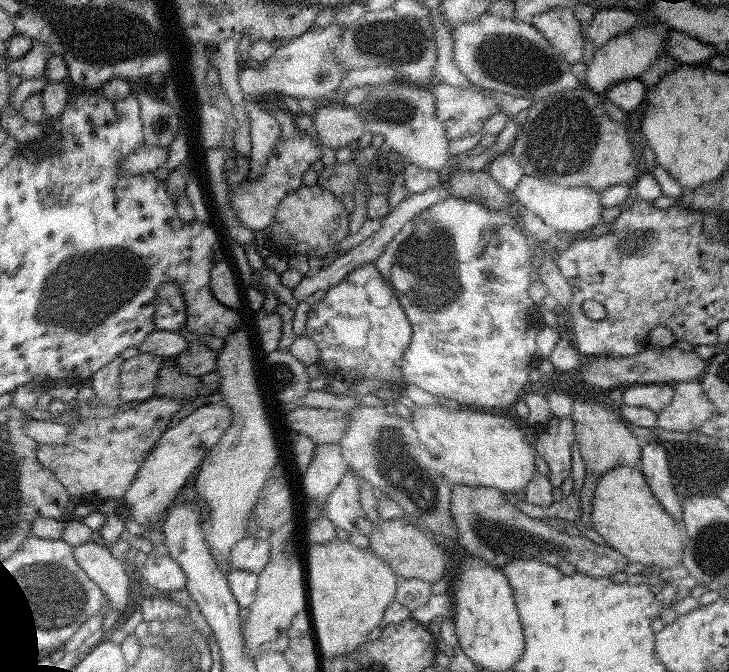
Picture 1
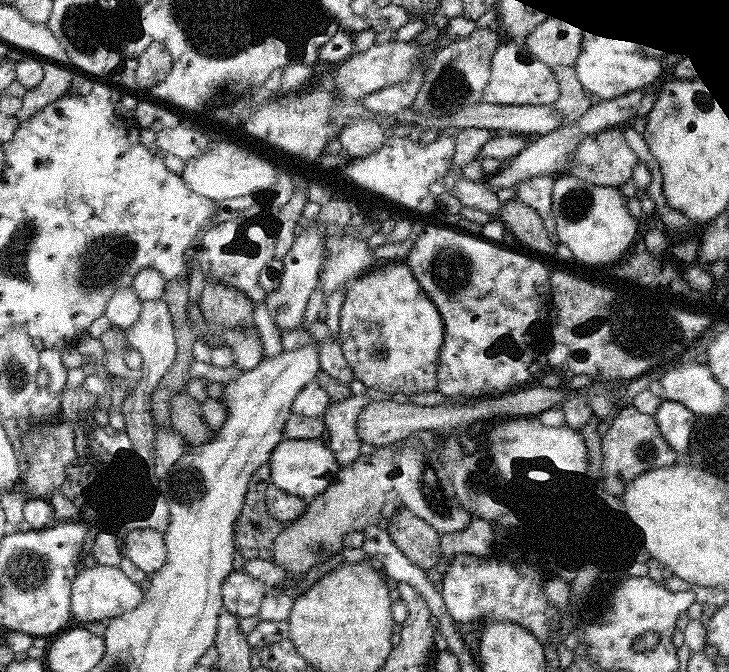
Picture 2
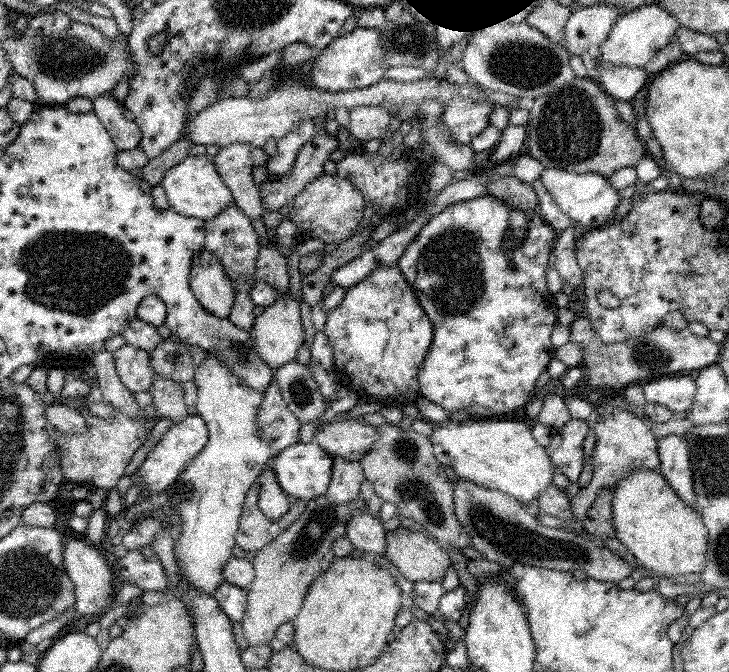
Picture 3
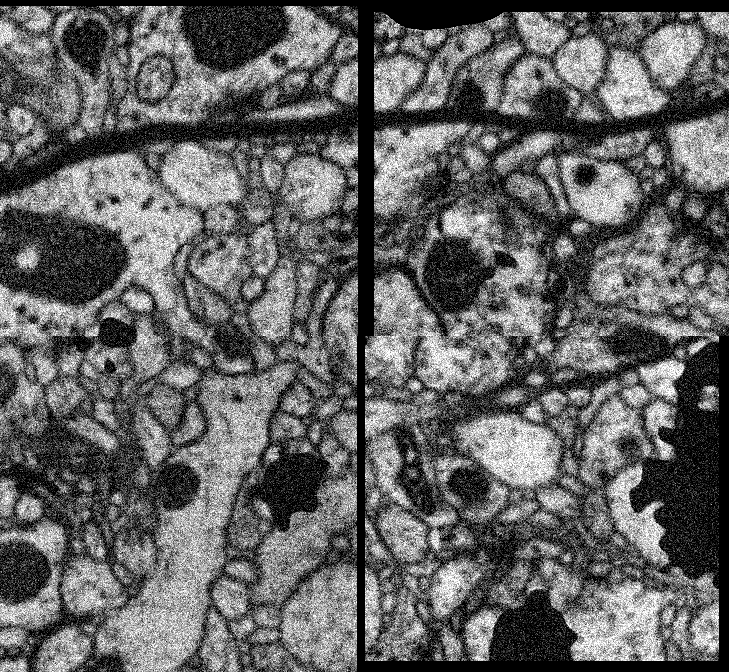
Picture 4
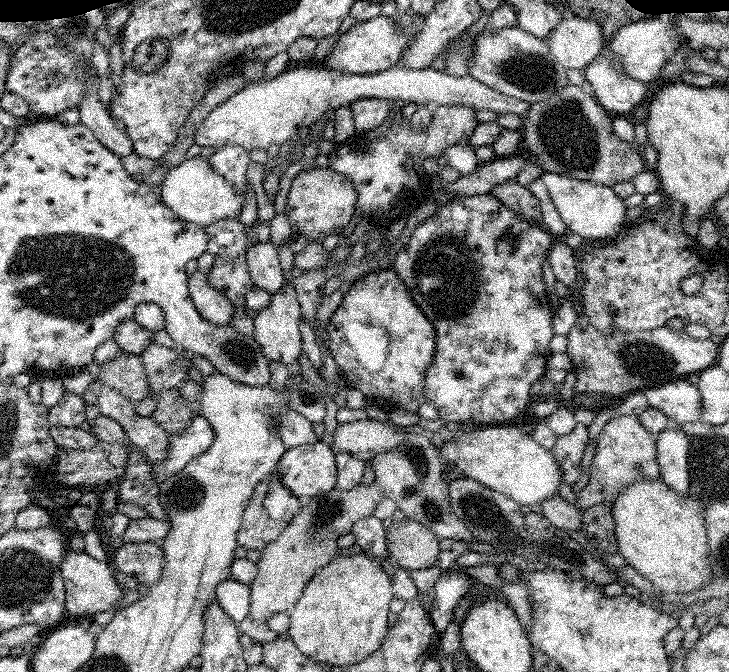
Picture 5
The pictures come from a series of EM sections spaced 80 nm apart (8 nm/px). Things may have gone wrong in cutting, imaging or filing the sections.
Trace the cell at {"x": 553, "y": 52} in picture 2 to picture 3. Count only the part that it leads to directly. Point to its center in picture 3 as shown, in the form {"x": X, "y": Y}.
{"x": 588, "y": 27}

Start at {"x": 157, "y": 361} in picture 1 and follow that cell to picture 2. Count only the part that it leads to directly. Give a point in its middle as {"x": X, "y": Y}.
{"x": 114, "y": 341}

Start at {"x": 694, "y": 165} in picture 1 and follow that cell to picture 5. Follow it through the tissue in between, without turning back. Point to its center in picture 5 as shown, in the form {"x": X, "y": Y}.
{"x": 694, "y": 129}

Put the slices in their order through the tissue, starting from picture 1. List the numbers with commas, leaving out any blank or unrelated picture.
1, 3, 5, 4, 2

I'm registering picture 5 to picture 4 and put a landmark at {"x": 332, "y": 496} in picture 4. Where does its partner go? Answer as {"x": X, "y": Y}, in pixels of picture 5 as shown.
{"x": 345, "y": 498}

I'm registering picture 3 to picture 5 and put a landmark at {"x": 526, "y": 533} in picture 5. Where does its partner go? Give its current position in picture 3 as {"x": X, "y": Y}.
{"x": 530, "y": 534}

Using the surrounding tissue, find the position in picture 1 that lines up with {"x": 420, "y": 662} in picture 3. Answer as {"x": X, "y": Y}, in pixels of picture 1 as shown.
{"x": 410, "y": 658}

